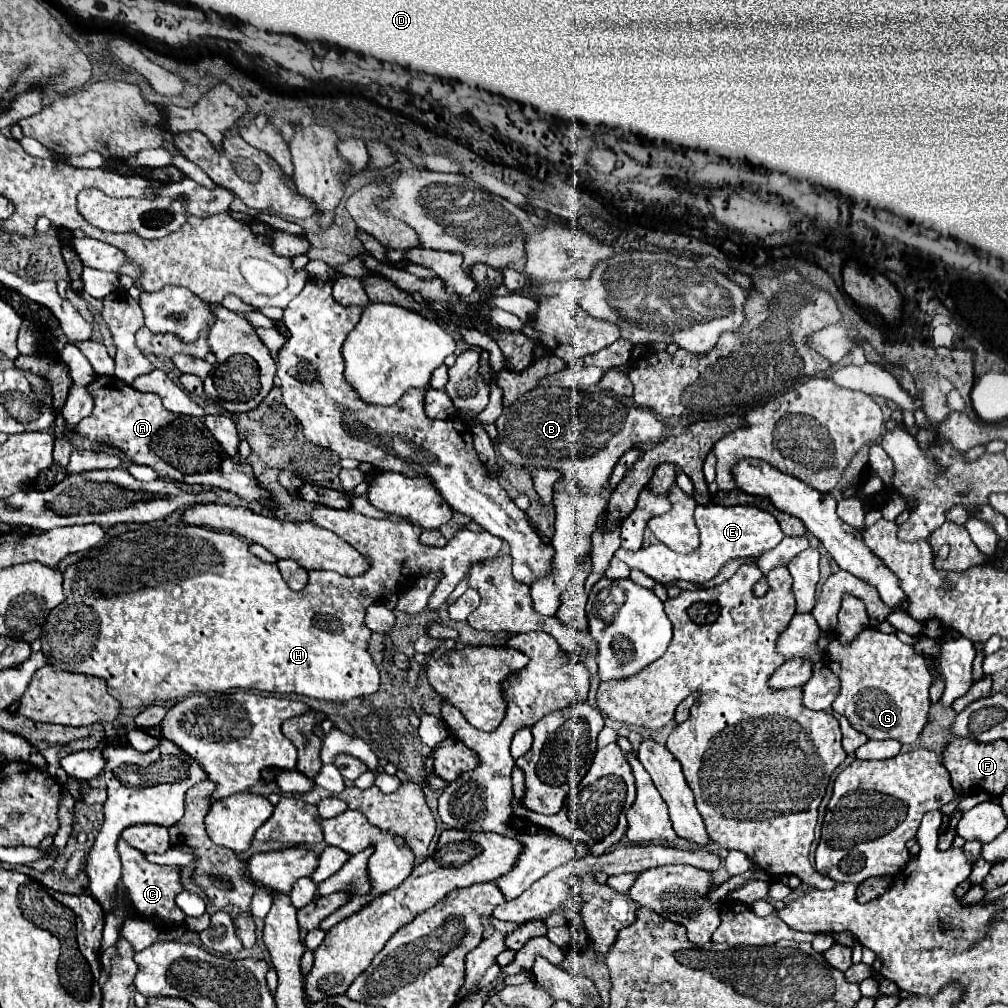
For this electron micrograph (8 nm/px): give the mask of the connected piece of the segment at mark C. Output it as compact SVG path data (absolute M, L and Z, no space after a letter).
M119 841L117 853L121 857L121 879L131 893L131 909L135 915L155 917L163 923L179 925L185 921L185 913L175 905L175 897L183 891L179 883L179 869L177 867L159 867L149 863L141 851L133 849L125 841Z

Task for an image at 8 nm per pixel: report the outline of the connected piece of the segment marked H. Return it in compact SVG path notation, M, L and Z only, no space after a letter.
M322 505L316 509L312 512L312 521L320 527L341 535L341 539L345 539L351 547L365 553L371 559L369 573L365 573L361 577L341 577L341 575L329 573L329 571L309 571L307 587L303 591L291 591L287 587L287 583L283 581L277 565L269 565L269 563L261 561L259 557L255 557L249 551L247 541L237 535L231 535L229 531L211 531L211 529L203 529L203 527L185 527L185 525L171 525L171 527L163 525L159 529L137 529L137 531L129 531L129 533L123 533L119 537L109 539L109 543L105 543L105 547L101 547L101 549L95 549L91 553L91 557L85 557L79 563L67 567L67 571L63 573L63 577L65 577L63 589L65 589L67 599L49 613L47 623L43 625L43 633L41 633L43 653L49 655L49 663L55 665L57 669L65 669L71 673L89 673L89 675L97 675L97 677L105 679L109 693L117 701L121 701L123 709L141 707L141 701L175 701L175 699L183 699L191 693L207 693L208 691L208 693L222 694L226 693L228 689L259 689L259 691L269 693L297 693L297 695L307 695L307 697L315 697L315 699L323 699L323 701L349 701L355 697L373 695L379 687L379 669L375 667L371 655L367 653L367 643L371 637L371 631L363 623L367 605L371 605L377 599L385 601L387 591L389 593L401 591L403 581L407 583L413 575L415 575L415 579L419 579L419 577L431 573L433 569L441 569L445 579L441 579L441 583L437 585L437 589L433 591L433 595L429 599L429 607L437 609L441 603L445 603L445 599L451 595L455 585L465 577L467 565L484 560L486 557L497 556L503 540L487 531L459 531L455 535L455 539L451 539L451 543L447 543L445 547L427 547L419 541L419 537L417 537L419 529L415 525L395 523L389 519L371 519L371 517L365 517L357 511L353 511L353 509L332 509Z

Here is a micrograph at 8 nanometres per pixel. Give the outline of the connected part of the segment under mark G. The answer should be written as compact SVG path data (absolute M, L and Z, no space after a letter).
M867 627L853 643L845 647L833 639L825 653L825 665L841 679L841 695L835 699L833 711L845 715L859 733L865 733L869 739L897 739L901 743L917 741L927 723L927 711L931 707L929 687L933 677L927 667L927 659L915 653L911 645L901 643L897 635L887 635L879 629Z

